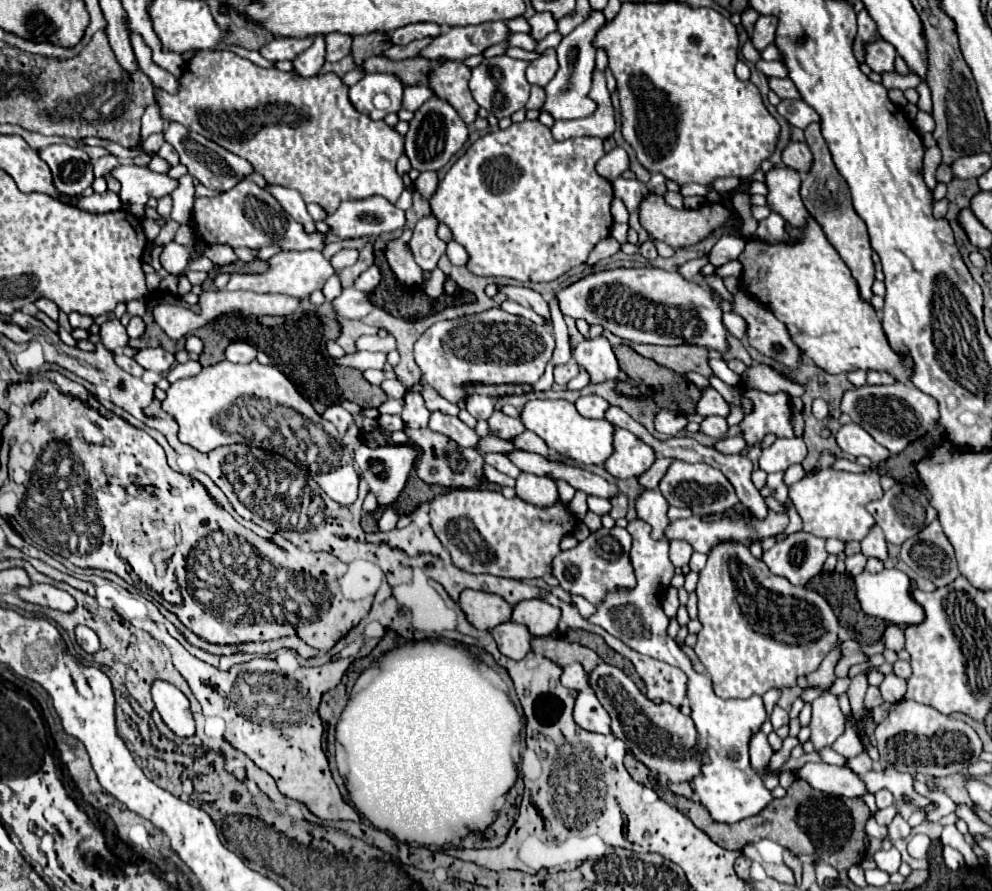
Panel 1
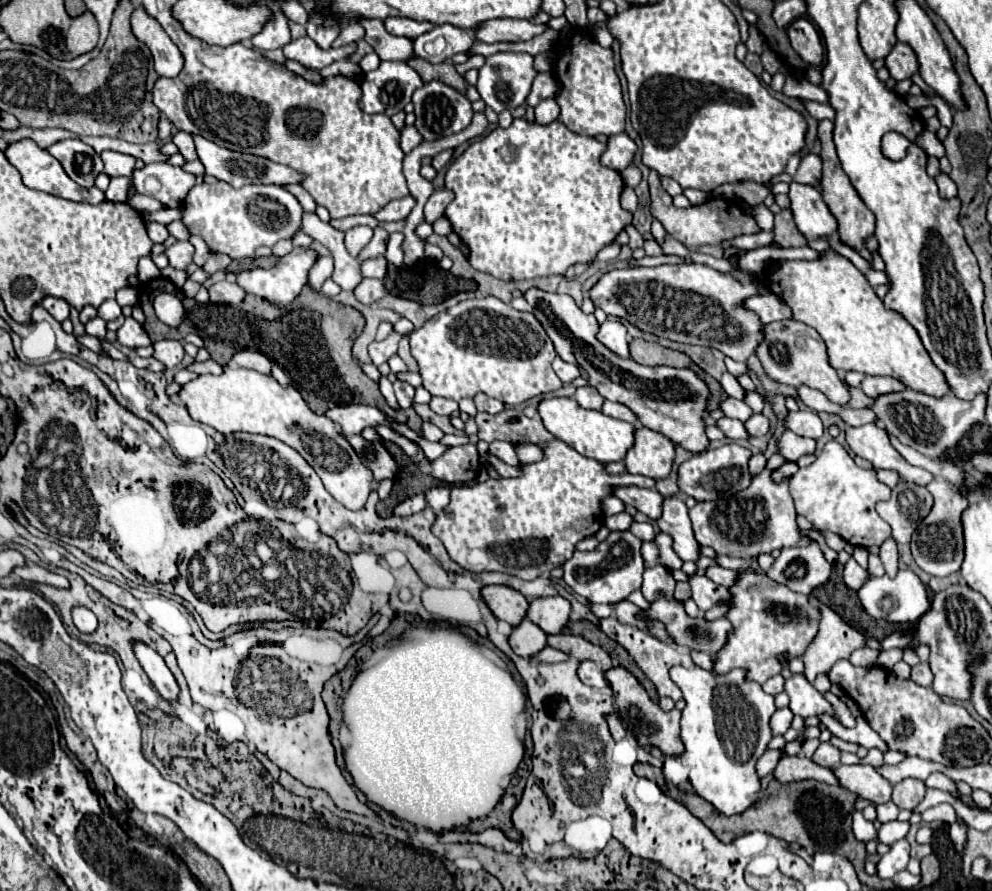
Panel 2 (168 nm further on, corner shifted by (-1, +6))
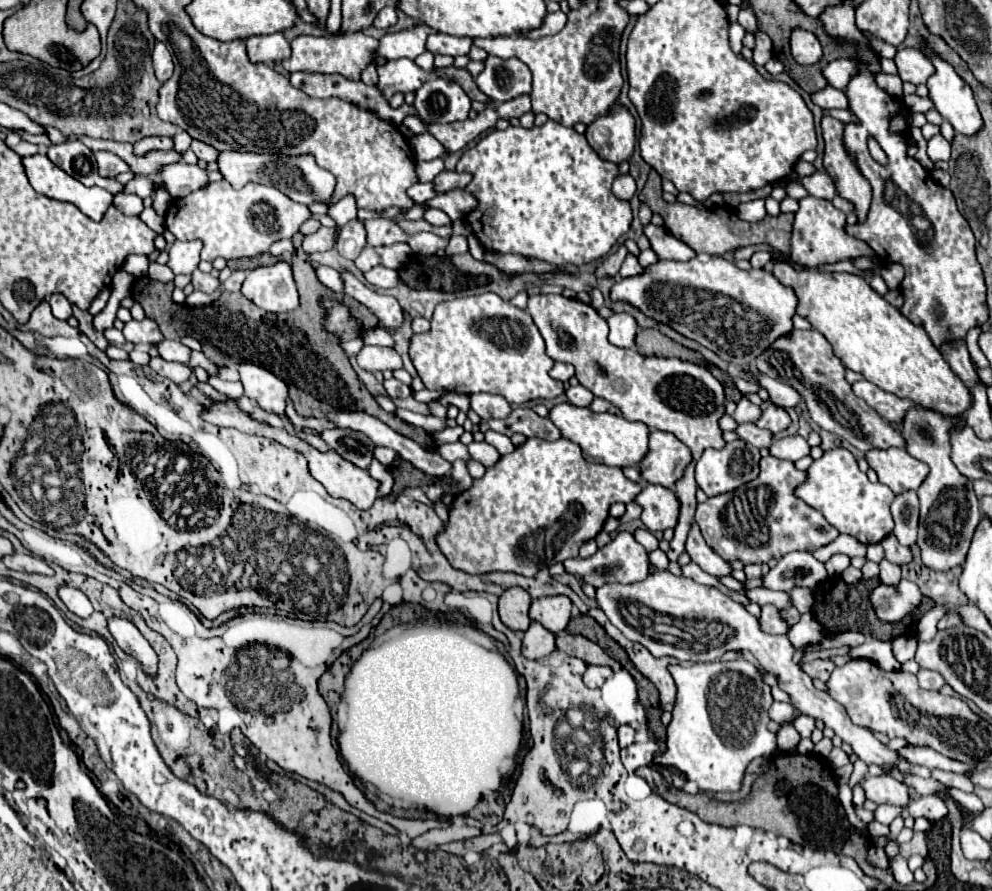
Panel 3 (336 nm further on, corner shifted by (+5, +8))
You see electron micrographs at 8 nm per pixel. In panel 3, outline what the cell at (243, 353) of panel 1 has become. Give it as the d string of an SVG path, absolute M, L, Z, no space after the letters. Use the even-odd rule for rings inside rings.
M249 362L239 366L239 374L241 374L241 382L245 386L245 396L251 402L255 402L265 412L277 414L279 418L287 420L285 408L287 408L289 392L287 392L287 384L283 380L279 380L275 374L271 374L263 366L249 364Z

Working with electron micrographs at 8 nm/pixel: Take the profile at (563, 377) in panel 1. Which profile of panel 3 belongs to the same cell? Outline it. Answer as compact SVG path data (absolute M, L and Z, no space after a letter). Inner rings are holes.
M557 362L557 364L551 368L549 374L551 374L551 378L555 378L555 380L569 382L569 378L575 376L575 370L573 370L571 364L561 364L561 362Z

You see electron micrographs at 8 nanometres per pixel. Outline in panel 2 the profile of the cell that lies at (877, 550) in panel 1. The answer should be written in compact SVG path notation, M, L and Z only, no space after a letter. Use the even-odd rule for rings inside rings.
M893 538L885 540L885 544L879 546L879 558L881 558L883 566L885 566L885 572L893 578L897 574L897 558L899 558L897 556L897 544L895 544Z

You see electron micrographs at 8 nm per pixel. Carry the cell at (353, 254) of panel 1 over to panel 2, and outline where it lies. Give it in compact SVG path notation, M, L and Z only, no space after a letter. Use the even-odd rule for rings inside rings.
M357 226L357 228L347 230L345 232L345 248L347 248L347 252L353 258L357 258L357 254L363 250L363 246L367 246L371 236L373 236L373 228L369 228L369 226Z

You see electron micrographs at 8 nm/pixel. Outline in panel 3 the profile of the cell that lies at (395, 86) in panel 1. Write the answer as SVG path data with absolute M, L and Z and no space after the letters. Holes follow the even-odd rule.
M409 58L389 60L385 66L377 68L379 72L379 88L389 100L395 92L415 92L427 80L427 72L419 68Z

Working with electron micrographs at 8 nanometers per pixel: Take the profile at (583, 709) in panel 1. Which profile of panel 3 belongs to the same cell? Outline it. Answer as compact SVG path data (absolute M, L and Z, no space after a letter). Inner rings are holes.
M621 726L619 728L619 746L627 748L633 742L635 742L635 730L631 726Z

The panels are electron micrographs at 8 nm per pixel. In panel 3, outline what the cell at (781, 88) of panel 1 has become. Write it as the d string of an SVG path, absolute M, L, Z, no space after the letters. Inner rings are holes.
M827 86L825 90L821 92L815 92L813 96L813 102L825 110L831 110L831 108L847 108L847 94L843 90L837 90L833 86Z

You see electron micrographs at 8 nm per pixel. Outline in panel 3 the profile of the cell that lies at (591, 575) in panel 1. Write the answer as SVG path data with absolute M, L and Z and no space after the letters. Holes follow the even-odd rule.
M619 532L611 544L607 544L605 548L599 548L597 554L593 554L591 558L579 558L579 560L567 560L563 562L565 570L573 576L581 576L585 582L589 582L591 586L599 588L607 582L637 582L649 576L649 562L647 562L647 550L633 538L633 534L629 532Z

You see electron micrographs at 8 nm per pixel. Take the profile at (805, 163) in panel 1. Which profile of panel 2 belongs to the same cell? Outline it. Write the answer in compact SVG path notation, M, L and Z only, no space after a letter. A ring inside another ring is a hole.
M805 154L793 180L809 186L819 186L819 178L821 178L821 158L817 154Z

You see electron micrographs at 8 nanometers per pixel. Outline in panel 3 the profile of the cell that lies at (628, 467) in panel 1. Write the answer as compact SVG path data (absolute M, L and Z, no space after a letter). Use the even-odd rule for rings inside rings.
M669 432L649 434L649 454L639 464L643 480L665 488L675 488L675 482L683 478L685 468L693 460L691 450Z

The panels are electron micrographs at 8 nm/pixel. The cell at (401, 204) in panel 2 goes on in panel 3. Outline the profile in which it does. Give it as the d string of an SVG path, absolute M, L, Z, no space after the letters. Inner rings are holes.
M417 182L417 184L413 184L413 186L407 190L407 194L409 194L417 204L421 204L421 202L427 202L427 200L435 198L435 196L437 196L437 190L435 190L435 184L433 184L433 182L429 182L429 184Z

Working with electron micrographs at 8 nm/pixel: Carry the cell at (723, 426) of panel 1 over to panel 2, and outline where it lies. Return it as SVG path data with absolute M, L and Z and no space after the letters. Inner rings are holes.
M723 416L723 418L717 420L717 428L723 430L723 434L725 434L727 438L747 438L745 426L743 426L743 422L739 422L739 420L733 420L733 418Z

